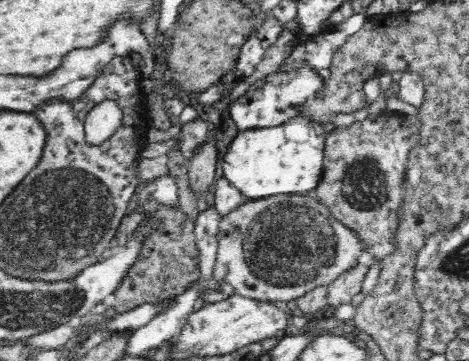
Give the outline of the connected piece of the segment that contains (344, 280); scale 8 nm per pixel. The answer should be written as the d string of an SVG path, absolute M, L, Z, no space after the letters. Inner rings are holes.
M359 264L351 271L343 272L339 278L333 281L327 288L327 308L348 304L351 298L361 292L364 277L369 271L369 264Z

